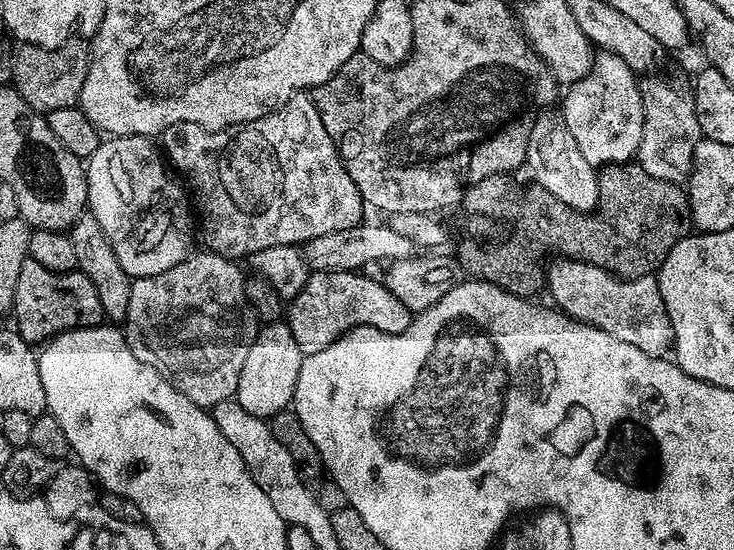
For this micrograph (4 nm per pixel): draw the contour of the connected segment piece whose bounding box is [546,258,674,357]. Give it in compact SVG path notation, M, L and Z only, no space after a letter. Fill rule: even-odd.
M567 258L553 259L553 264L550 263L546 268L546 292L552 295L552 300L557 309L563 312L566 316L571 316L573 320L581 320L584 324L594 326L598 330L606 330L606 334L614 334L614 338L618 338L622 342L630 342L630 346L638 346L638 350L642 350L642 354L650 354L651 356L663 356L669 355L672 347L672 339L674 338L674 330L670 326L670 318L666 314L666 302L662 302L662 290L658 286L655 275L643 276L637 280L621 280L620 277L612 275L612 273L602 270L598 266L593 264L587 264L581 260L569 260Z

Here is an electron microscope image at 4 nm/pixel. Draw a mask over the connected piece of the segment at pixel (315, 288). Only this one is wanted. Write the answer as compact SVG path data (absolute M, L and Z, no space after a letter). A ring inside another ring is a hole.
M363 271L355 272L312 272L308 277L306 286L297 296L291 297L286 308L286 323L290 326L290 334L294 334L294 342L298 342L298 350L306 357L310 354L318 354L318 350L326 350L339 340L341 336L348 335L351 328L373 328L382 330L386 334L402 334L412 324L414 314L379 279L372 276L364 276Z

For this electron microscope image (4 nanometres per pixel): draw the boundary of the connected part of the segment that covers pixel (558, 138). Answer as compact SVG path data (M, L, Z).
M541 115L532 128L526 168L532 171L532 176L536 179L533 181L545 192L558 198L558 202L566 202L566 206L574 210L591 214L596 211L600 202L600 177L597 169L586 162L582 150L578 150L578 142L574 142L574 134L570 134L563 119L556 117L555 120L548 115Z

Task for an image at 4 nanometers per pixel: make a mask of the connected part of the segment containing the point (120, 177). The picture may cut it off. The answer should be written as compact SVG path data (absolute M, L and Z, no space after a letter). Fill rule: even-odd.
M147 136L104 138L101 139L98 150L94 150L94 154L86 160L88 210L102 226L118 262L133 279L160 274L171 266L176 266L178 262L185 260L193 247L194 216L190 211L189 197L181 181L170 171L161 149L152 144L155 143Z

